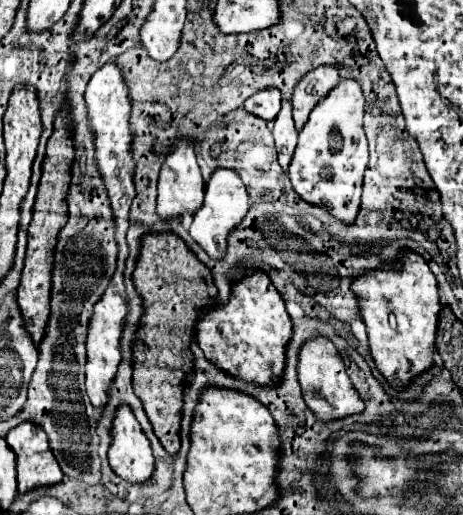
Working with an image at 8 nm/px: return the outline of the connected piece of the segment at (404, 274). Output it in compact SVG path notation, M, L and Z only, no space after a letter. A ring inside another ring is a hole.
M402 250L402 256L392 264L382 264L382 268L366 272L366 276L358 276L358 280L354 280L354 294L358 296L360 316L366 324L370 354L376 368L392 386L404 388L416 374L428 370L432 364L432 346L440 312L434 274L420 254ZM388 312L394 312L396 328L390 328Z

